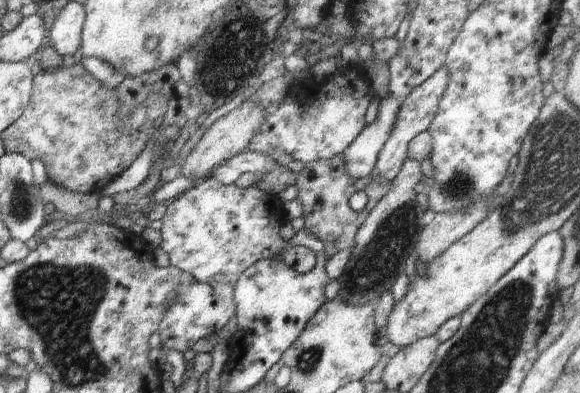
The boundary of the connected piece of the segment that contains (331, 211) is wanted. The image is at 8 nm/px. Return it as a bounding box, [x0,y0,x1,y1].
[297,155,391,258]

